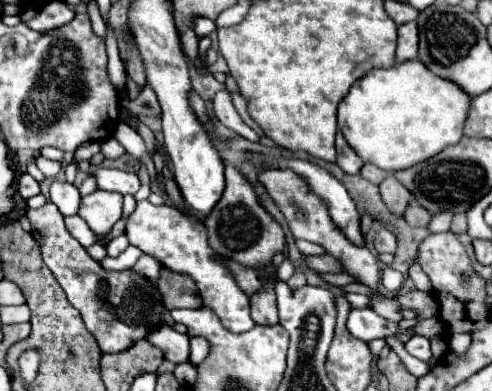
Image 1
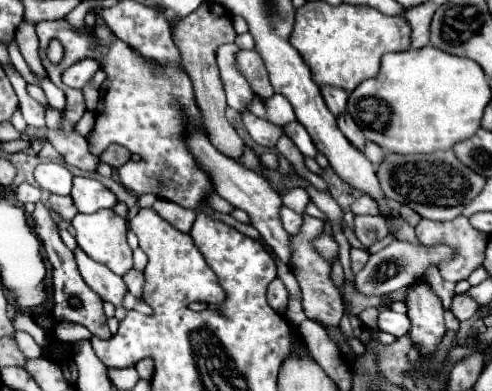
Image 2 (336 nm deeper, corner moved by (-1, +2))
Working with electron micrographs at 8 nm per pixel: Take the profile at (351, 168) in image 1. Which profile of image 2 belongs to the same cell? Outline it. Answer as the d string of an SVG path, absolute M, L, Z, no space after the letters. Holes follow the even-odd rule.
M322 86L320 92L322 92L322 96L324 96L326 106L330 108L330 112L332 112L334 116L338 116L338 114L342 114L342 112L346 110L346 100L348 100L346 90L334 88L334 86Z

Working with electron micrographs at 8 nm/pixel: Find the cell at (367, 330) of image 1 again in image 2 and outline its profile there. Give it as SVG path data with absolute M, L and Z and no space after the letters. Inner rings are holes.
M382 310L378 318L378 326L382 332L390 332L396 338L410 332L410 318L406 314L398 314L394 310Z

